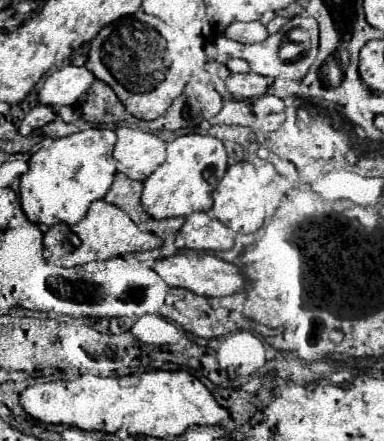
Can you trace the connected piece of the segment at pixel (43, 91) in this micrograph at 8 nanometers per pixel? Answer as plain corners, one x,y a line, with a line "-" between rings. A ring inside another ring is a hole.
65,63
59,69
51,69
39,83
37,103
45,107
73,105
89,87
93,75
85,67
73,67

